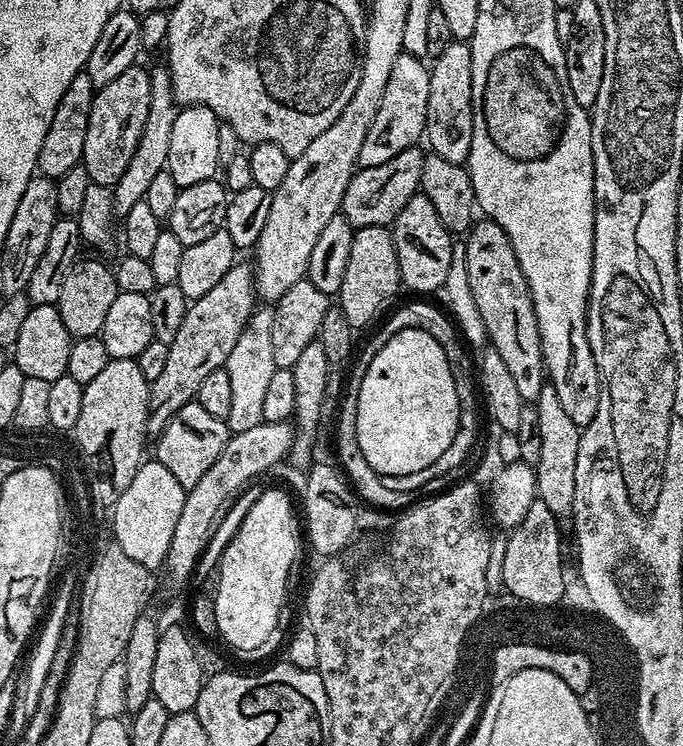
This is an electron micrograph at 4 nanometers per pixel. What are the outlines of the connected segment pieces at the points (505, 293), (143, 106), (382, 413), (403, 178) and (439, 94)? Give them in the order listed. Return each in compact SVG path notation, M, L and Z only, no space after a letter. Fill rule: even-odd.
M487 218L477 219L473 223L463 245L466 250L466 275L470 277L470 294L474 294L478 314L482 314L487 343L491 351L506 362L518 394L522 394L526 402L534 402L546 382L546 369L534 302L522 274L522 266L518 266L518 258L514 258L514 246L510 246L506 230Z
M140 67L122 70L114 82L106 82L106 86L96 89L96 97L90 106L90 122L86 126L86 146L82 161L93 184L116 185L118 178L126 174L130 158L134 158L138 138L142 138L142 130L146 126L146 114L150 114L149 69Z
M406 329L399 331L398 334L390 338L390 342L386 343L386 346L382 346L382 350L378 354L374 354L370 366L366 366L366 376L362 377L362 388L358 390L357 406L357 436L361 453L366 456L369 466L380 476L409 476L418 470L426 470L426 466L430 466L430 462L438 462L438 458L442 458L442 454L446 454L450 442L454 442L454 434L458 428L458 393L454 388L453 375L450 374L450 365L446 360L446 350L442 350L442 346L438 346L438 342L434 342L434 338L430 338L430 334L426 334L426 330Z
M419 147L407 148L398 154L398 158L390 158L390 162L382 162L382 166L360 168L353 176L350 186L346 186L346 194L340 203L340 212L352 223L353 229L366 226L383 228L391 225L398 218L402 206L410 202L420 192L422 178L422 162L425 153Z
M453 42L442 50L431 61L430 71L430 102L426 106L426 144L429 144L435 155L446 158L446 162L464 164L470 154L470 142L472 141L472 45L468 42Z

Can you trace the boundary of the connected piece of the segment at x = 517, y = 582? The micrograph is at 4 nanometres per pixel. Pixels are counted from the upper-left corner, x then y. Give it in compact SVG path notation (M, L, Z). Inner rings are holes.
M539 498L526 512L515 528L507 533L508 540L503 541L502 582L505 591L514 591L526 602L548 604L559 597L560 590L566 586L564 579L564 556L560 553L560 528L558 518L550 514L546 502Z

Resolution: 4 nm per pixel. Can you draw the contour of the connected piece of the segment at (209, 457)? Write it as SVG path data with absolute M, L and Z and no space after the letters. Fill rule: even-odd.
M193 402L182 406L182 410L178 410L174 418L166 422L162 434L155 437L154 458L162 462L162 466L166 466L166 470L170 470L170 474L174 474L176 481L187 490L198 486L202 474L206 474L206 470L210 470L210 466L218 462L218 454L222 454L229 435L225 421L214 418L214 414L208 413L203 406Z

